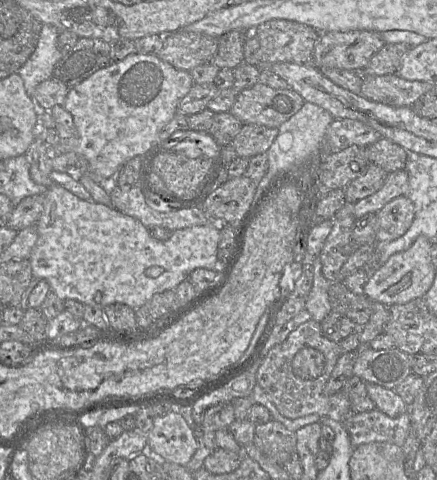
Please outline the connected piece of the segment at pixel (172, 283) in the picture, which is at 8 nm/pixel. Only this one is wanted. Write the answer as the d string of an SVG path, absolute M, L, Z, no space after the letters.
M38 120L34 129L34 139L25 153L31 179L46 187L44 209L36 223L38 239L29 256L33 277L46 280L50 290L63 301L73 299L85 305L101 307L120 303L138 309L155 294L174 290L195 269L204 268L219 272L222 265L218 260L219 224L211 222L203 226L175 230L168 240L159 241L153 238L150 230L137 219L121 213L112 206L78 198L51 180L53 153L45 143L45 129L49 128L44 128Z

